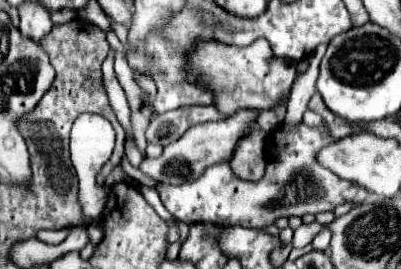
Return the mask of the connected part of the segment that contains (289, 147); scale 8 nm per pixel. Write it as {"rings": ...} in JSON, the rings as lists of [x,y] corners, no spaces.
{"rings":[[[304,123],[296,129],[280,127],[274,135],[274,145],[270,153],[270,161],[266,167],[264,179],[252,183],[238,179],[228,163],[218,163],[214,167],[208,167],[200,179],[194,183],[186,183],[180,187],[162,183],[158,187],[160,199],[164,207],[184,223],[216,223],[216,225],[242,225],[250,229],[262,229],[266,225],[272,225],[278,217],[290,217],[290,215],[306,215],[306,213],[320,213],[320,211],[334,211],[342,203],[364,203],[364,199],[370,195],[364,187],[358,187],[356,183],[348,183],[346,179],[340,179],[330,169],[324,169],[316,161],[316,151],[336,141],[330,137],[330,131],[326,125],[312,129]]]}

